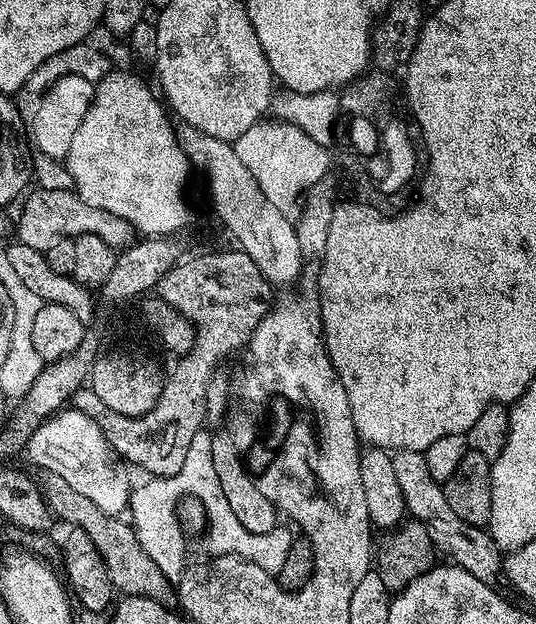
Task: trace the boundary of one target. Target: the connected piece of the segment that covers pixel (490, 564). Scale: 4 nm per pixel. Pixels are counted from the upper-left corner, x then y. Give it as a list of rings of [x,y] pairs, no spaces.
[[[398,450],[393,453],[393,462],[397,481],[400,482],[406,511],[415,520],[428,530],[428,538],[432,538],[435,549],[439,553],[447,552],[447,557],[452,558],[453,563],[459,568],[468,570],[476,578],[487,582],[499,579],[504,568],[504,556],[497,544],[490,537],[489,531],[473,528],[468,522],[456,518],[452,506],[448,506],[445,487],[428,470],[428,462],[425,455],[420,452],[407,452]]]

